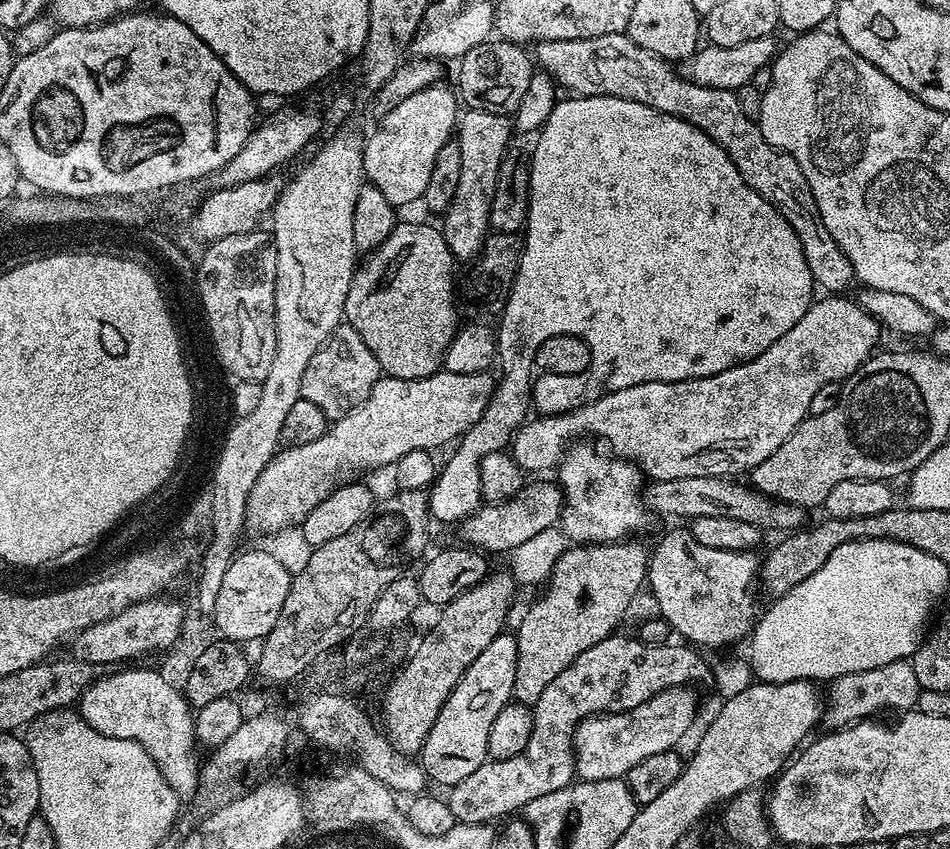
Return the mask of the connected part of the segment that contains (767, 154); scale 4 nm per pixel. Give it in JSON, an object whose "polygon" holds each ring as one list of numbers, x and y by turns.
{"polygon":[[622,32,602,34,598,38,574,38,566,42,543,40,535,45,534,60,539,71,551,76,561,89,569,88,572,91,569,93,576,96,626,98,698,126,714,138,722,150,726,150,730,162,734,162,744,181,762,194,762,198,769,200,786,222,790,222,794,234,798,234,798,242,802,242,802,254,806,254,813,285,817,289,825,288,823,291,828,294,849,291,847,288,856,280,854,266,850,266,850,258,842,254,838,242,830,238,830,230,826,230,818,214,806,174,802,174,798,162,794,162,790,154,779,152,766,142,757,121,742,114,735,91,695,85,681,76,669,61,658,54,650,54,650,50,642,50,638,42]]}

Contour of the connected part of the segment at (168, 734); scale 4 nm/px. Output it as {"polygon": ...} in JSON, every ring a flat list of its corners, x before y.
{"polygon":[[128,666,125,672,112,670,109,676,101,675,80,696,79,715,94,730,119,740,137,740,154,758,162,778,176,791,177,796,187,798,202,784,202,764,196,761,198,751,194,712,184,693,176,688,160,672,152,668]]}

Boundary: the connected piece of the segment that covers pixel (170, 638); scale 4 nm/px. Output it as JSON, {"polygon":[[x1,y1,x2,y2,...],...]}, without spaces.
{"polygon":[[153,598,151,600,143,600,137,604,132,604,125,612,114,614,110,618,106,618,102,622,98,622,94,626,90,626,86,630,77,632,71,637,72,644,71,655,77,660,103,666,103,664,112,664,108,666,118,666,122,660,124,662,136,662,139,656,148,656,151,652,164,652,176,639,180,636,180,631,184,628,184,608,176,600,162,600,163,598]]}

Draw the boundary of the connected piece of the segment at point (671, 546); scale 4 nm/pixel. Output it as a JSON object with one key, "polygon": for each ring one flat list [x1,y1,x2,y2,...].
{"polygon":[[687,527,668,532,650,552,650,588,656,598,655,611,665,620,669,629,676,632,689,645,704,648,724,648,736,644,747,637,756,627,758,608,754,604,754,584,762,572,761,557,755,551,735,552,734,550,714,550,701,546]]}

